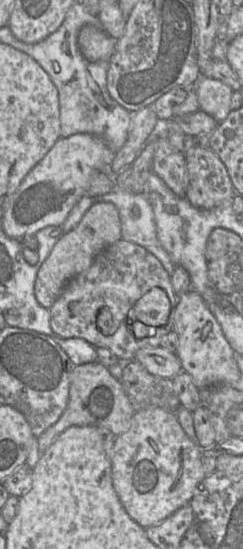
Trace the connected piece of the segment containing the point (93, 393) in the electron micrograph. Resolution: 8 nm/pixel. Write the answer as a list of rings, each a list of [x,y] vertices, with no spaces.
[[[99,361],[76,365],[70,374],[69,400],[58,421],[46,429],[38,438],[40,454],[70,426],[97,426],[105,428],[118,436],[130,427],[135,410],[119,381],[112,376],[108,368]]]

